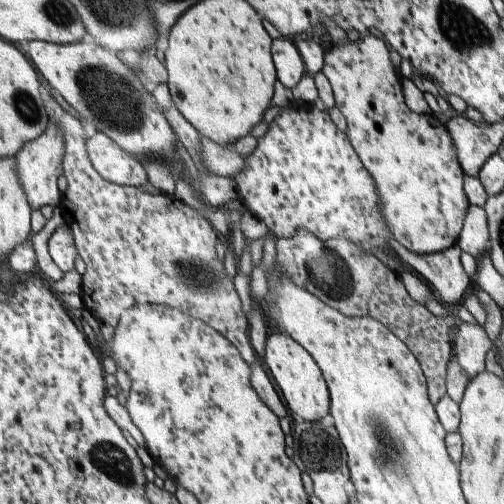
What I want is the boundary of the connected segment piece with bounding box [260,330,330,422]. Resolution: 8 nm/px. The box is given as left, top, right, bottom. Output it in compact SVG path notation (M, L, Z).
M281 330L274 334L268 334L264 348L264 358L260 362L266 363L268 366L272 378L274 378L273 383L287 406L289 417L296 420L296 416L298 416L302 420L318 422L328 415L330 399L327 382L310 353L300 346L291 335L283 333Z

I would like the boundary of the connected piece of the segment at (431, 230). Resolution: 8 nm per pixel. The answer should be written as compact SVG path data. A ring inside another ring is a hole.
M380 36L372 38L372 44L368 44L366 50L362 50L362 44L356 41L331 44L323 52L321 71L332 86L335 106L347 120L346 134L364 168L376 182L382 214L392 237L416 254L442 252L457 243L468 212L470 204L464 192L465 173L448 128L432 114L414 113L404 102L403 77L393 66L388 46L382 41Z

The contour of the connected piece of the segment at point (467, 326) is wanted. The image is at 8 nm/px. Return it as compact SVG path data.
M459 321L456 342L453 342L453 357L470 379L485 371L486 354L494 350L494 346L482 325Z

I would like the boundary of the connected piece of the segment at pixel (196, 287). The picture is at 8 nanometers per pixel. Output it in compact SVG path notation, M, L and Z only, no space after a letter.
M51 91L50 98L46 100L46 106L48 106L48 114L52 118L52 124L56 124L56 126L62 130L62 134L64 134L64 176L66 176L66 180L68 181L68 187L66 192L64 192L64 200L59 207L60 214L63 216L65 224L75 238L76 250L79 250L80 258L82 258L86 264L86 272L81 278L82 290L79 294L85 308L100 323L110 324L110 326L116 328L119 324L120 318L127 312L128 309L132 309L132 306L156 304L176 307L178 310L183 311L184 314L208 323L208 326L211 326L214 330L219 331L220 334L225 335L232 343L235 344L236 347L239 348L240 354L243 355L249 363L252 362L255 364L259 362L256 356L254 356L254 348L252 348L250 340L248 340L248 322L246 322L246 314L242 312L242 302L240 300L240 296L238 296L238 292L234 290L234 284L232 284L232 282L234 282L234 278L230 280L230 278L226 276L226 270L224 270L222 260L218 260L218 258L216 258L216 248L214 248L214 244L216 244L216 238L218 238L218 236L216 236L214 228L208 224L208 220L206 220L206 218L202 218L202 216L196 212L196 209L188 208L184 202L180 204L173 195L167 195L164 193L150 194L150 192L146 192L144 188L117 185L111 182L106 182L99 171L95 169L95 166L92 166L92 162L90 162L90 158L88 158L87 136L86 132L84 132L84 128L82 128L80 119L78 120L76 116L72 116L70 112L66 112L66 110L64 110L64 108L62 108L56 100L54 100L54 97L52 98Z

